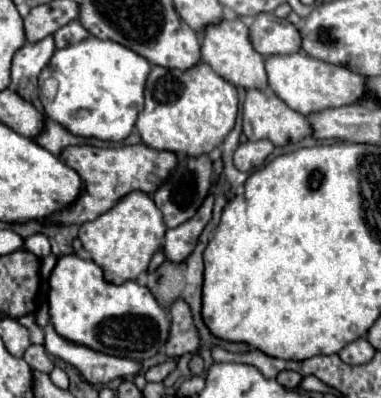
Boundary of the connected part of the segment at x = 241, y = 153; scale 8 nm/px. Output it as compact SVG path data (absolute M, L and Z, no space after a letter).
M268 140L258 142L244 142L234 152L234 166L242 172L250 172L252 168L258 168L264 164L264 160L272 154L274 144Z

